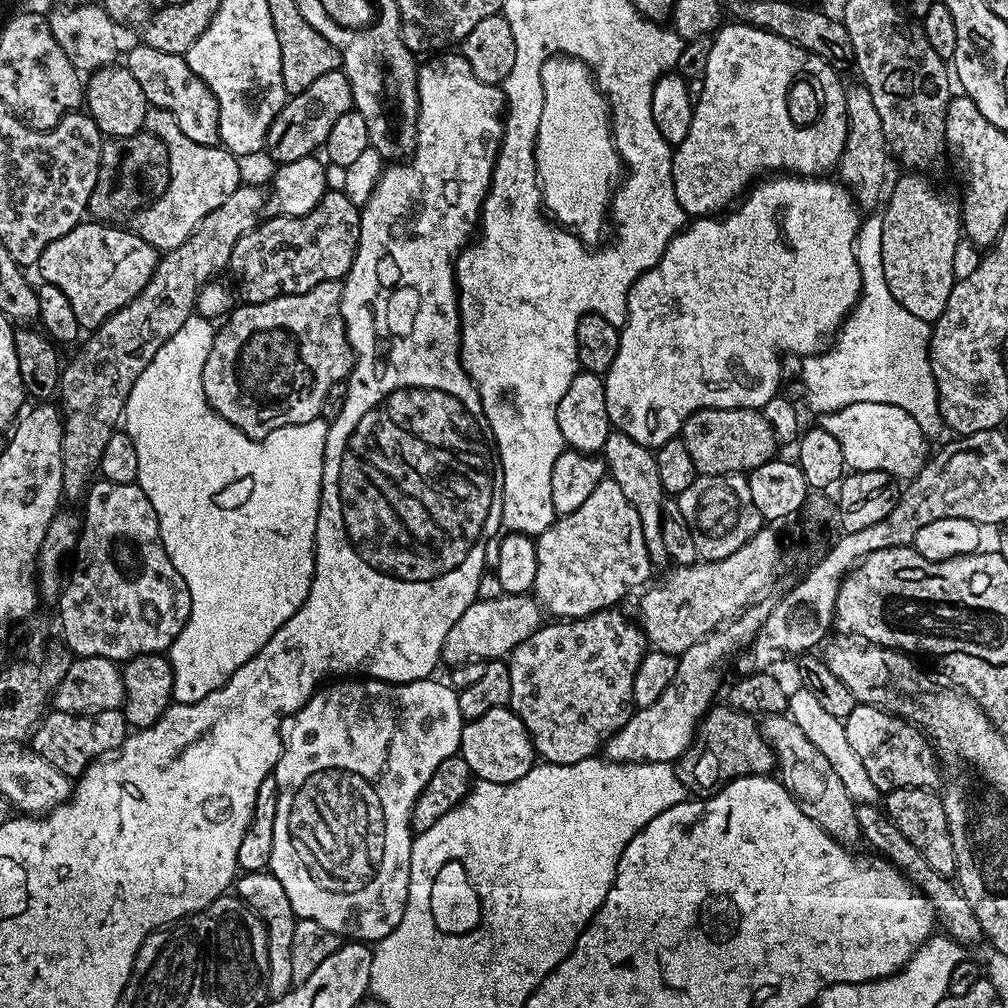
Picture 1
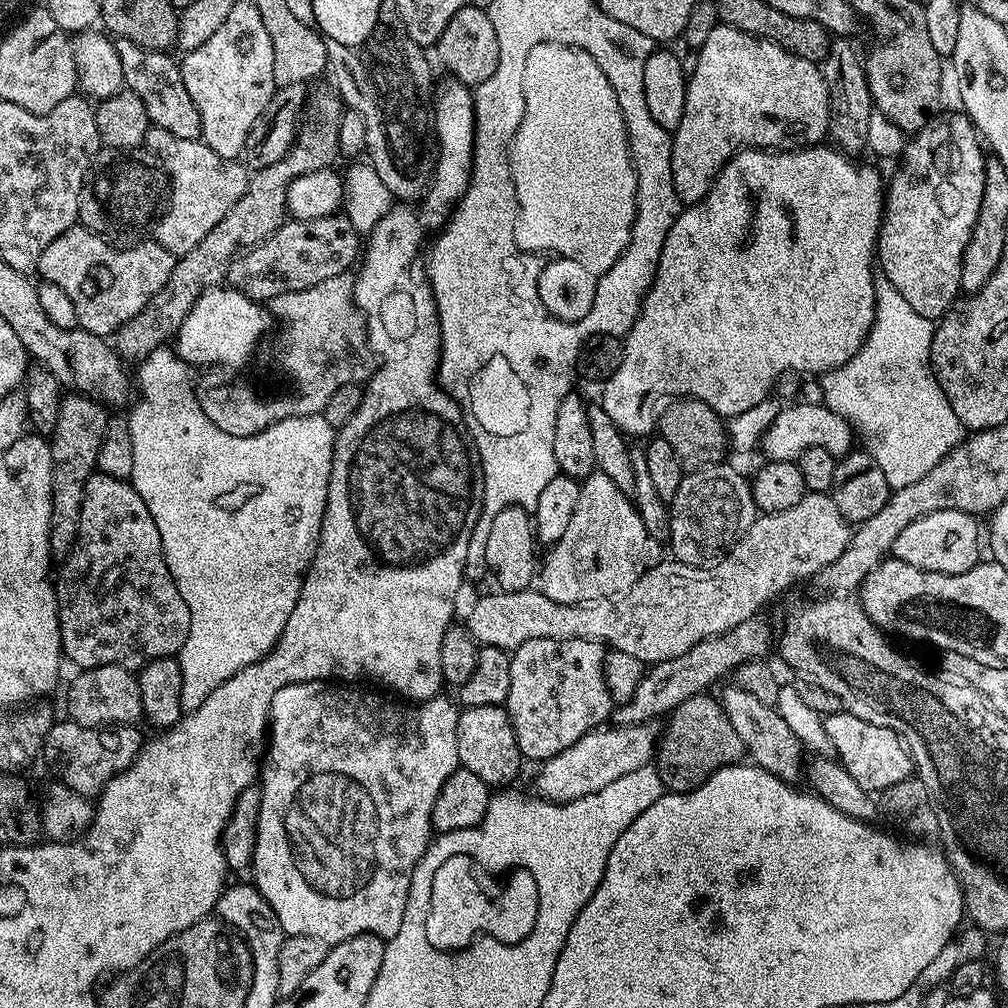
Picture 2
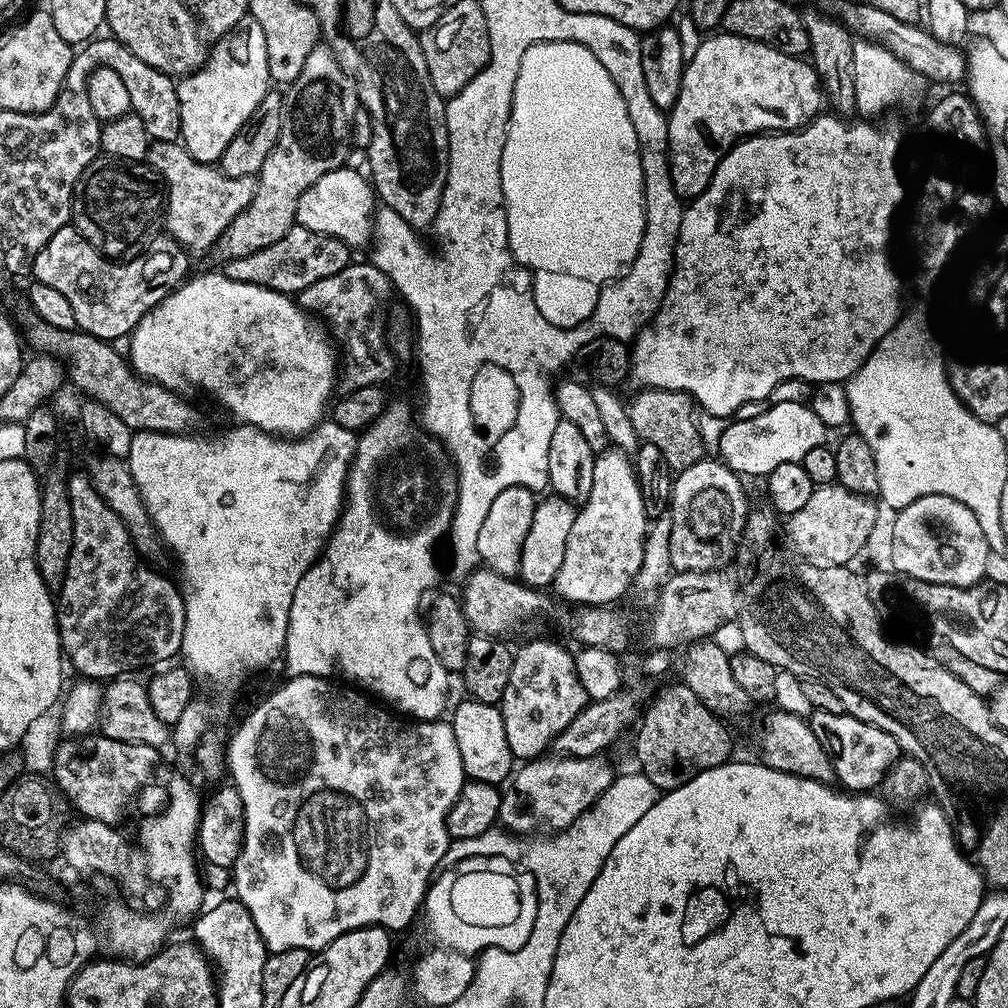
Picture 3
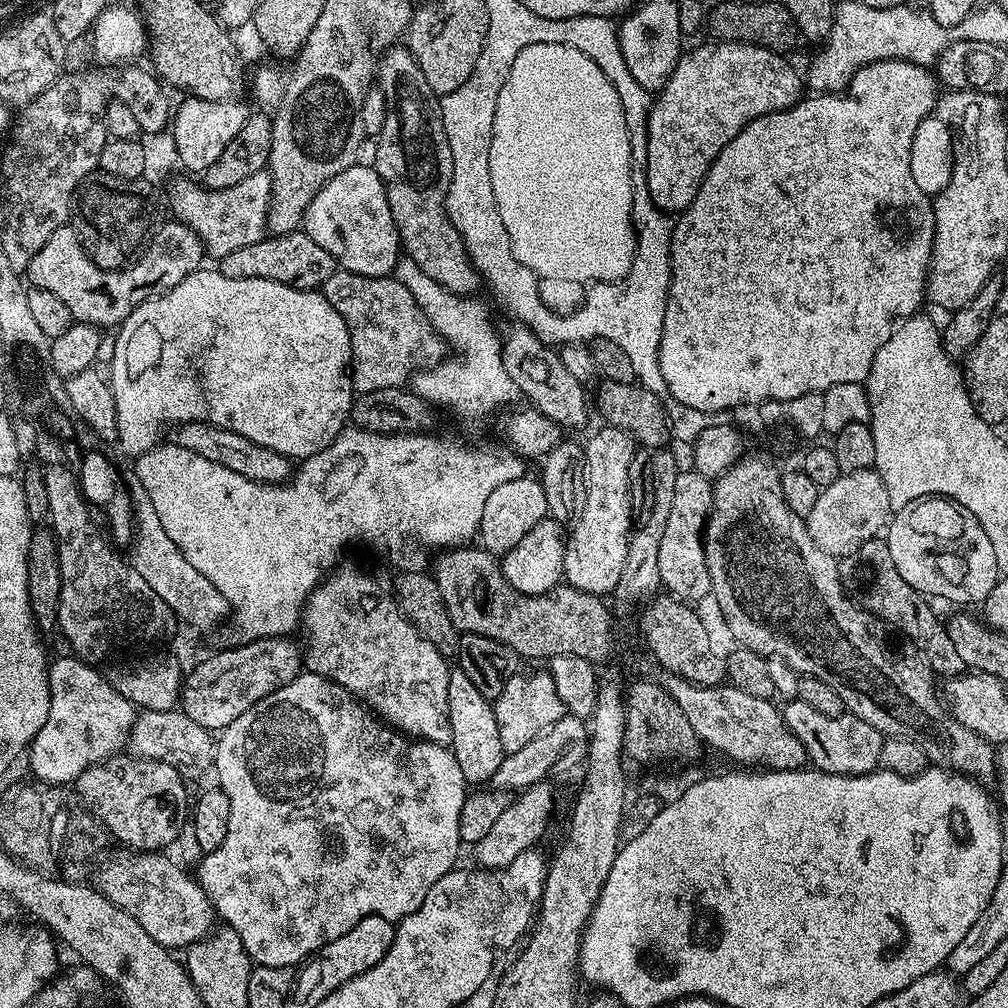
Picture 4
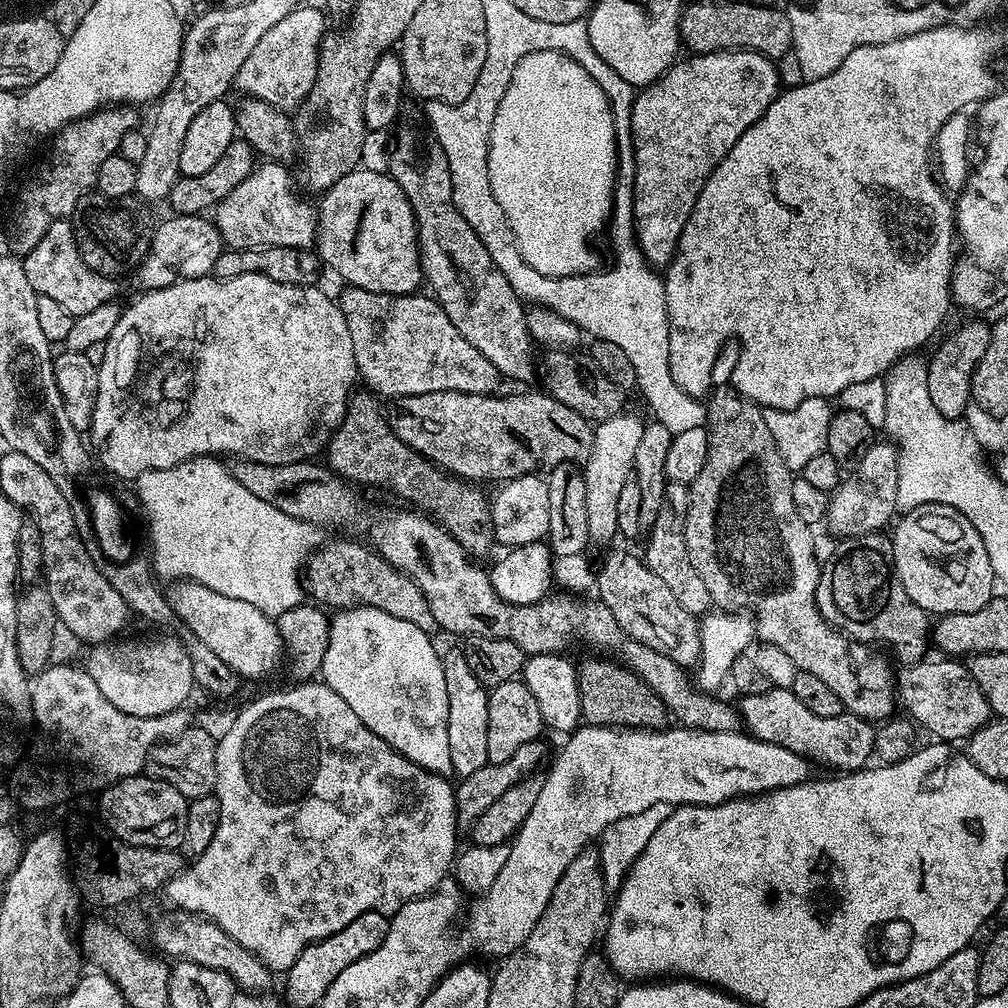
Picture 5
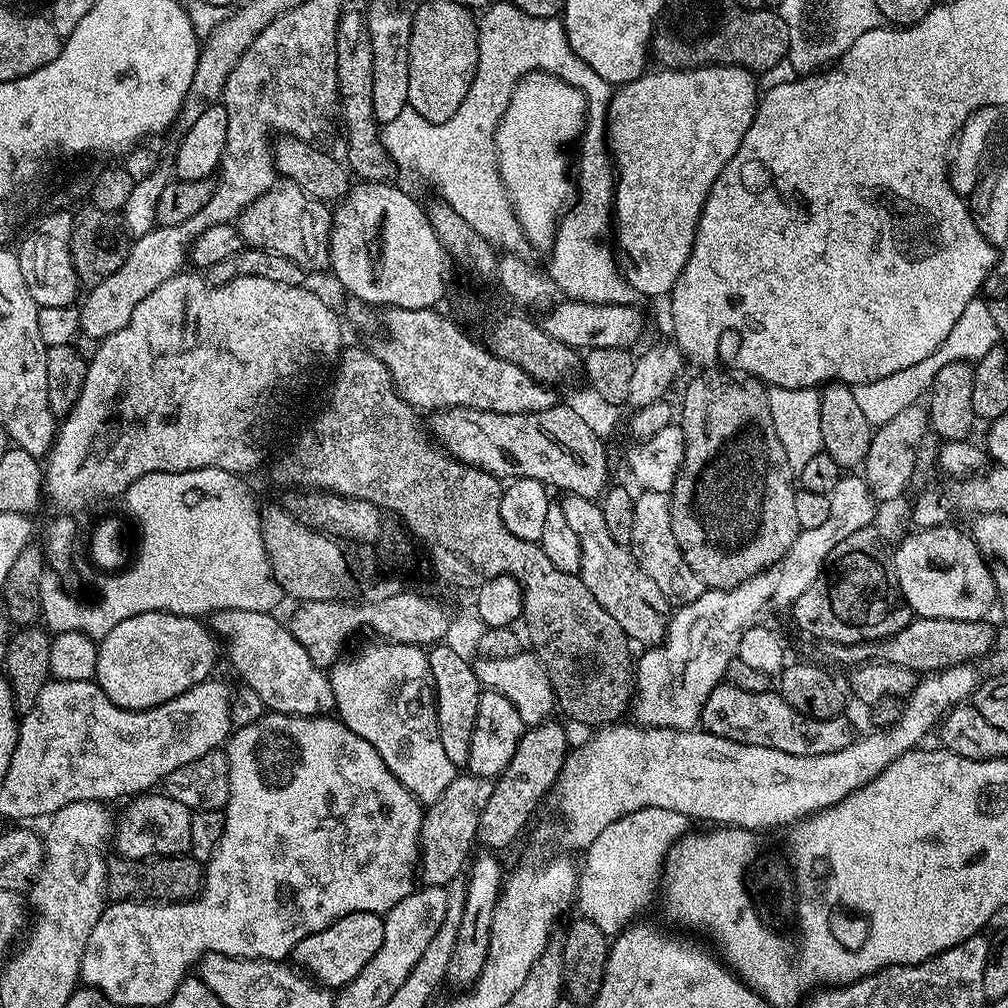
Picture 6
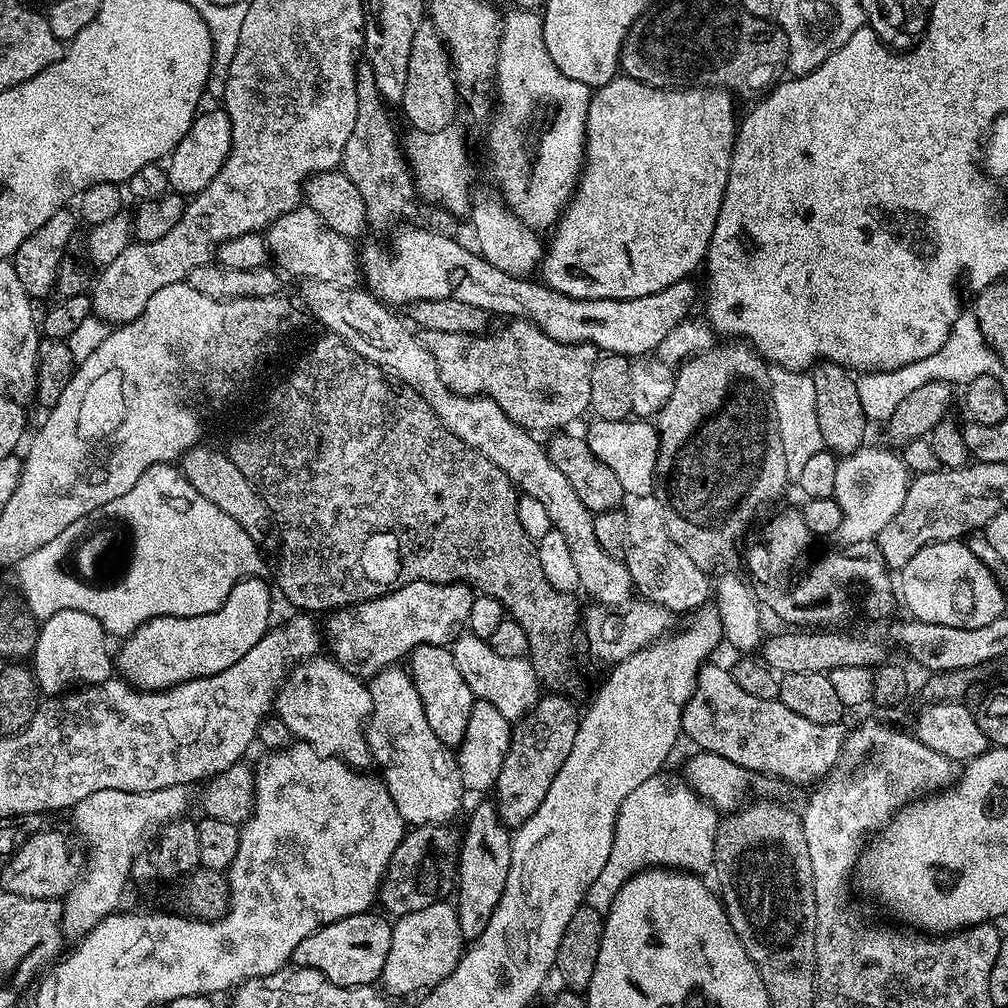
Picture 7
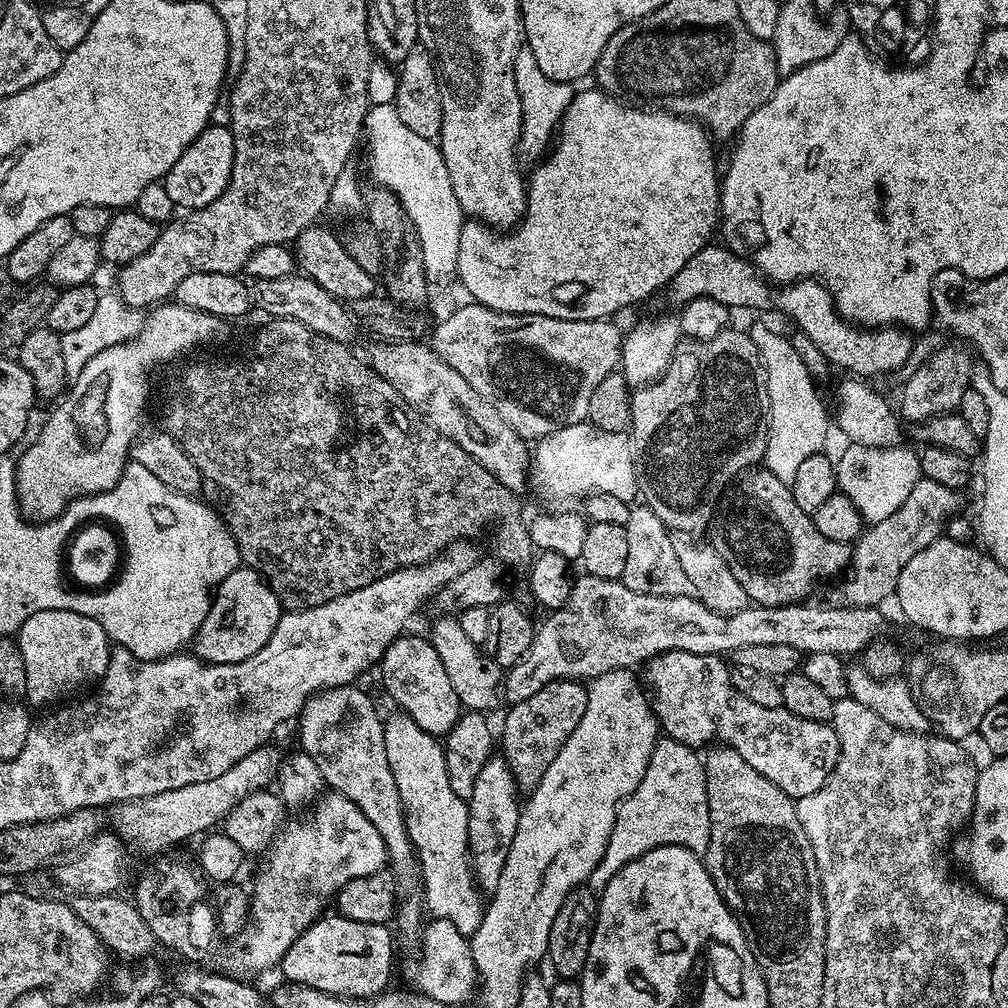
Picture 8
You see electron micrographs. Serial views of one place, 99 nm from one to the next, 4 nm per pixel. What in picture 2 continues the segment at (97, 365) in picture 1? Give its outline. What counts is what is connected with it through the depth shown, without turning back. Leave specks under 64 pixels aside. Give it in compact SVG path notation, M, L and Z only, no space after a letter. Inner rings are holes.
M319 84L315 85L315 87L317 86L316 97L313 100L311 97L305 103L303 112L300 113L296 140L290 146L287 154L278 162L274 162L274 166L255 169L249 175L246 194L242 194L242 198L238 198L238 202L234 202L234 206L230 206L229 212L226 213L226 218L222 218L222 222L218 222L218 226L214 226L214 230L210 230L210 234L206 234L206 238L202 238L202 242L198 242L198 246L194 246L194 250L190 250L190 254L177 259L166 286L162 286L162 290L158 290L158 294L154 294L154 298L150 298L150 302L146 302L146 306L142 306L142 310L138 310L138 314L134 314L134 318L130 318L130 322L123 324L114 333L114 347L125 361L131 362L133 360L133 362L139 362L145 356L150 355L155 348L165 347L179 332L182 322L186 322L190 310L194 310L194 306L201 294L209 292L211 288L221 287L227 281L232 259L242 252L247 252L254 245L261 244L267 236L277 232L281 224L285 223L288 210L286 190L290 186L290 182L294 182L294 178L298 178L302 174L310 174L311 172L327 168L333 163L332 159L337 159L339 151L338 122L346 110L346 105L341 100L340 93L335 87L329 86L327 88L326 85ZM68 394L60 401L58 410L58 426L50 433L50 447L52 450L52 509L50 510L50 556L53 561L67 560L78 538L78 526L82 518L82 502L86 481L97 471L98 450L102 446L102 438L108 429L110 419L109 409L89 396Z

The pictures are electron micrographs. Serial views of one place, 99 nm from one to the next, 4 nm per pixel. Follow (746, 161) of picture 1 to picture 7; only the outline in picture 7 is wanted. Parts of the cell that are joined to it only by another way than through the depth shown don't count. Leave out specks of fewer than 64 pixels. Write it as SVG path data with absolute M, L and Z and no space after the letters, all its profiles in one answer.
M623 74L606 82L592 93L590 110L586 114L586 134L584 135L584 167L580 169L580 179L576 181L576 190L568 202L567 208L560 214L551 233L552 241L547 241L538 269L538 276L544 284L558 294L579 300L629 300L630 298L646 298L646 294L658 294L658 290L666 290L666 286L674 286L674 282L687 280L696 267L705 263L710 238L714 234L714 226L718 222L718 210L722 206L722 198L726 190L726 182L730 174L732 147L736 145L736 129L738 115L732 105L729 93L720 86L685 86L683 88L655 88L632 80Z

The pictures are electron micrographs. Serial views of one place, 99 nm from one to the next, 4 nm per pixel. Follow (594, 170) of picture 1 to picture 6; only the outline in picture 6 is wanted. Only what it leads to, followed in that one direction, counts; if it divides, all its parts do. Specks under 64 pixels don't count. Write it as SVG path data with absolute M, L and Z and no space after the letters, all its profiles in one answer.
M531 72L512 88L506 114L502 114L496 131L496 157L506 194L524 231L525 259L533 259L534 250L551 251L554 241L560 243L564 220L580 212L576 204L584 196L584 188L580 188L580 160L584 160L584 140L588 140L588 116L592 114L583 92L548 72Z

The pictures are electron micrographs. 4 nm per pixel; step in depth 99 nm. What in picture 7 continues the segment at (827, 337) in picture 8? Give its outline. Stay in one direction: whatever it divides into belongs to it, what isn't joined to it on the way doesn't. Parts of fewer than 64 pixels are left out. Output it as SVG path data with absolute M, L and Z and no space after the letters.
M404 226L399 229L400 233L392 240L392 249L383 248L380 244L368 244L358 252L358 268L362 273L363 283L366 285L367 291L371 292L378 300L383 300L389 306L405 306L414 302L422 302L424 299L457 299L460 302L466 302L467 305L480 307L487 314L493 317L504 316L503 318L515 318L517 320L528 320L534 326L538 326L538 330L542 330L550 338L554 338L563 344L592 344L604 354L613 356L627 356L629 358L644 358L649 354L655 353L656 348L662 342L662 338L666 338L666 334L670 334L670 330L674 330L674 326L678 326L683 320L689 319L692 303L697 303L698 288L692 285L691 279L679 280L674 282L674 286L666 286L666 290L658 290L658 294L646 294L646 298L630 298L629 300L579 300L578 298L570 298L564 294L558 294L542 282L535 282L530 278L521 278L518 276L508 276L502 270L498 270L498 266L490 266L490 262L486 262L484 257L477 254L471 247L463 248L456 240L451 240L448 236L443 236L440 232L431 232L428 228L410 228L414 226Z

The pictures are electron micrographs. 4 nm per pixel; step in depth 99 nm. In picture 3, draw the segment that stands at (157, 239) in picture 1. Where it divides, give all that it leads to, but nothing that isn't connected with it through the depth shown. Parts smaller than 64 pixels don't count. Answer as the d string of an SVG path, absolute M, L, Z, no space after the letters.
M153 143L148 150L147 163L162 170L166 189L164 228L167 235L176 240L193 257L213 251L222 234L250 206L256 193L256 176L230 178L219 167L198 162L184 149L183 143Z

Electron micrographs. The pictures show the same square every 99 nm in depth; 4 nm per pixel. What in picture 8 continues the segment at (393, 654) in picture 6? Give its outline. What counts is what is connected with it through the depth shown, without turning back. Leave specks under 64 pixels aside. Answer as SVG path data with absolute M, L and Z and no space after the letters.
M404 711L394 712L392 717L384 720L386 760L390 762L390 770L402 798L404 816L408 819L408 832L411 834L413 846L416 847L424 903L433 917L454 922L460 933L470 938L482 922L486 904L480 889L476 887L472 862L468 858L468 805L454 794L450 786L450 774L446 774L446 758L441 741L422 730L422 726L418 726L418 722L414 722L414 718Z

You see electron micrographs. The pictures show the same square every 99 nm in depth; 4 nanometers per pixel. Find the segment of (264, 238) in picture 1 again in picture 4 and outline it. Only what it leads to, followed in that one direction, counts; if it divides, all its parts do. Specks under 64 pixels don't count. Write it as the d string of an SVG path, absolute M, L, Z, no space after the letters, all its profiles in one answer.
M297 230L284 236L265 238L254 242L254 246L242 246L230 254L219 257L218 271L226 278L266 278L282 282L291 288L323 289L325 282L338 271L336 260L314 238Z

